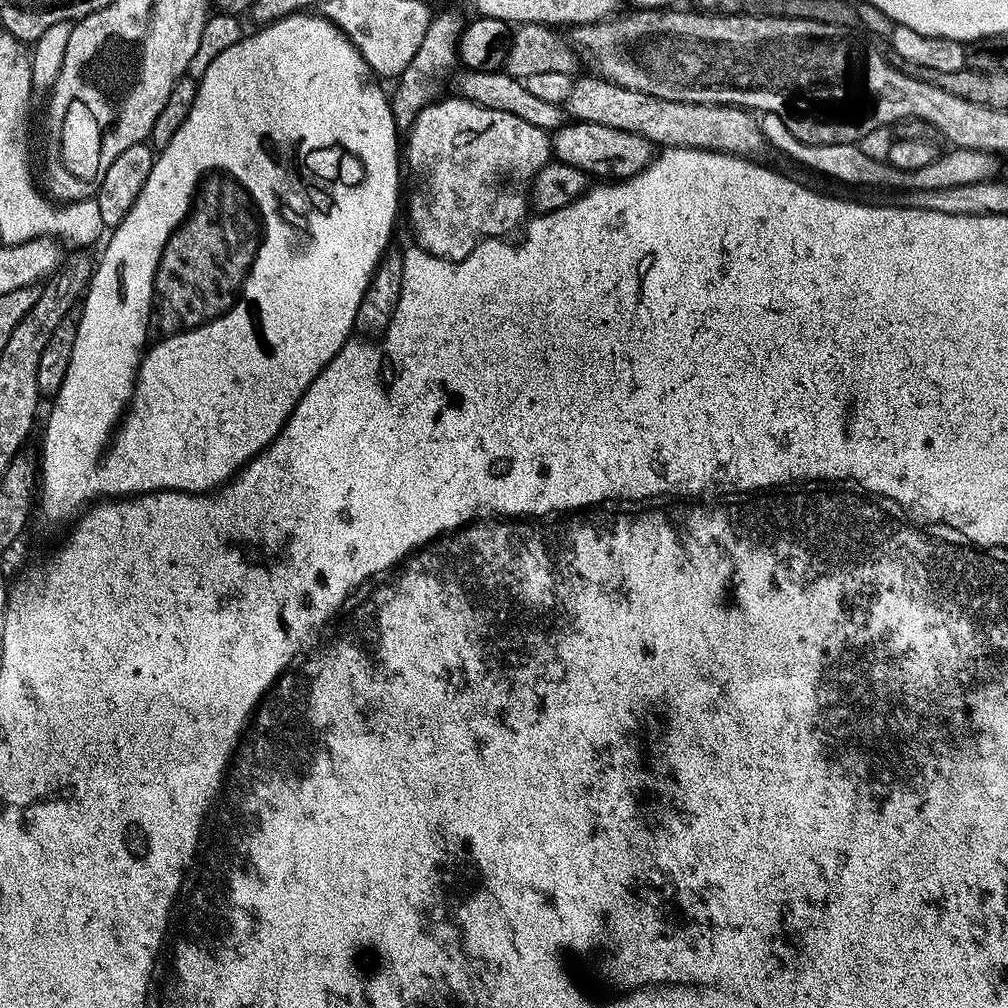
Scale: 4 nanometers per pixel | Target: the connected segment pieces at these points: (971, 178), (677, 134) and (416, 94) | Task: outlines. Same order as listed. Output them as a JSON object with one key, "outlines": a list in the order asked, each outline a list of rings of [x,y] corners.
{"outlines":[[[[789,139],[788,156],[797,160],[804,168],[810,168],[822,176],[830,176],[840,184],[884,184],[893,190],[942,190],[946,187],[954,187],[956,184],[982,183],[993,181],[1000,175],[1001,157],[995,152],[983,152],[982,150],[970,150],[969,148],[953,147],[952,152],[937,155],[934,162],[918,168],[899,168],[890,163],[881,163],[870,158],[860,149],[859,143],[850,145],[807,145],[806,142]]],[[[584,74],[584,77],[573,79],[569,96],[562,102],[562,107],[573,121],[598,123],[616,130],[629,131],[630,134],[641,135],[653,146],[664,148],[701,148],[704,152],[723,152],[725,156],[743,156],[756,158],[764,148],[764,132],[755,120],[751,111],[731,104],[691,104],[677,100],[654,98],[650,94],[642,94],[638,90],[626,90],[601,76]]],[[[446,10],[433,15],[427,26],[426,35],[422,38],[422,45],[419,46],[410,64],[400,73],[395,81],[396,88],[389,97],[392,118],[399,131],[407,131],[416,120],[417,114],[430,102],[430,96],[434,92],[440,78],[450,68],[455,69],[458,64],[458,47],[460,35],[466,26],[466,19],[456,10]]]]}

